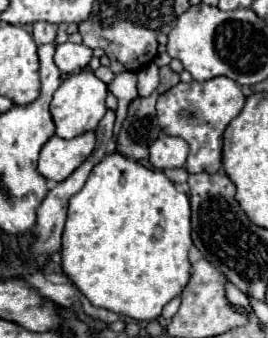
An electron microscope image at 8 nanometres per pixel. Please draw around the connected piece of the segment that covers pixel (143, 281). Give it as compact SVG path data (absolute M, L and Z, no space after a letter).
M108 153L92 169L86 185L68 203L68 219L66 219L66 227L64 227L64 235L62 235L62 269L70 277L70 281L90 299L92 305L110 309L118 315L124 315L124 317L130 317L136 321L154 321L160 317L164 305L170 303L174 297L178 297L190 281L190 269L192 269L190 259L188 259L190 247L192 247L192 227L190 227L190 199L188 199L188 195L178 191L176 185L162 171L146 169L138 161L124 157L120 153Z

